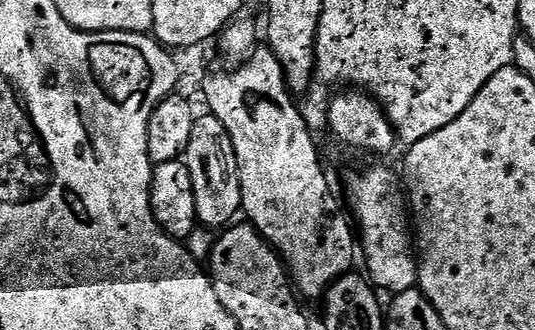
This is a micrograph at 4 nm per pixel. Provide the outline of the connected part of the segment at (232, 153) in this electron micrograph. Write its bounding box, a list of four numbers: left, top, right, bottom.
[184,112,242,228]

